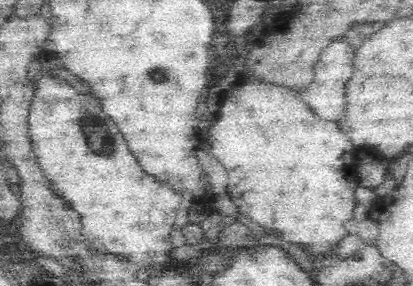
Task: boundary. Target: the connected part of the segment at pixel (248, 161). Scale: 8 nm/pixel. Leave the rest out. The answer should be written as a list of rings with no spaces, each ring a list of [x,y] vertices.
[[[250,81],[250,83],[244,83],[240,87],[230,89],[226,93],[226,97],[222,99],[222,107],[216,115],[214,125],[210,127],[210,143],[212,143],[212,153],[216,155],[216,159],[220,163],[224,163],[224,167],[228,171],[229,195],[231,199],[238,201],[236,207],[238,207],[240,213],[244,217],[248,217],[250,221],[258,223],[268,235],[276,235],[286,243],[296,243],[296,245],[300,245],[300,249],[321,257],[320,253],[334,251],[338,247],[338,243],[348,237],[348,231],[346,231],[344,223],[354,219],[354,209],[356,209],[356,197],[354,195],[356,195],[356,188],[359,186],[358,179],[356,181],[357,175],[354,175],[356,172],[356,157],[354,157],[354,147],[350,147],[350,141],[344,135],[338,135],[336,123],[320,121],[310,111],[310,107],[304,101],[300,101],[300,97],[296,93],[296,91],[290,91],[286,87],[278,87],[278,85],[272,84],[264,85],[264,83],[258,83],[258,81]]]

